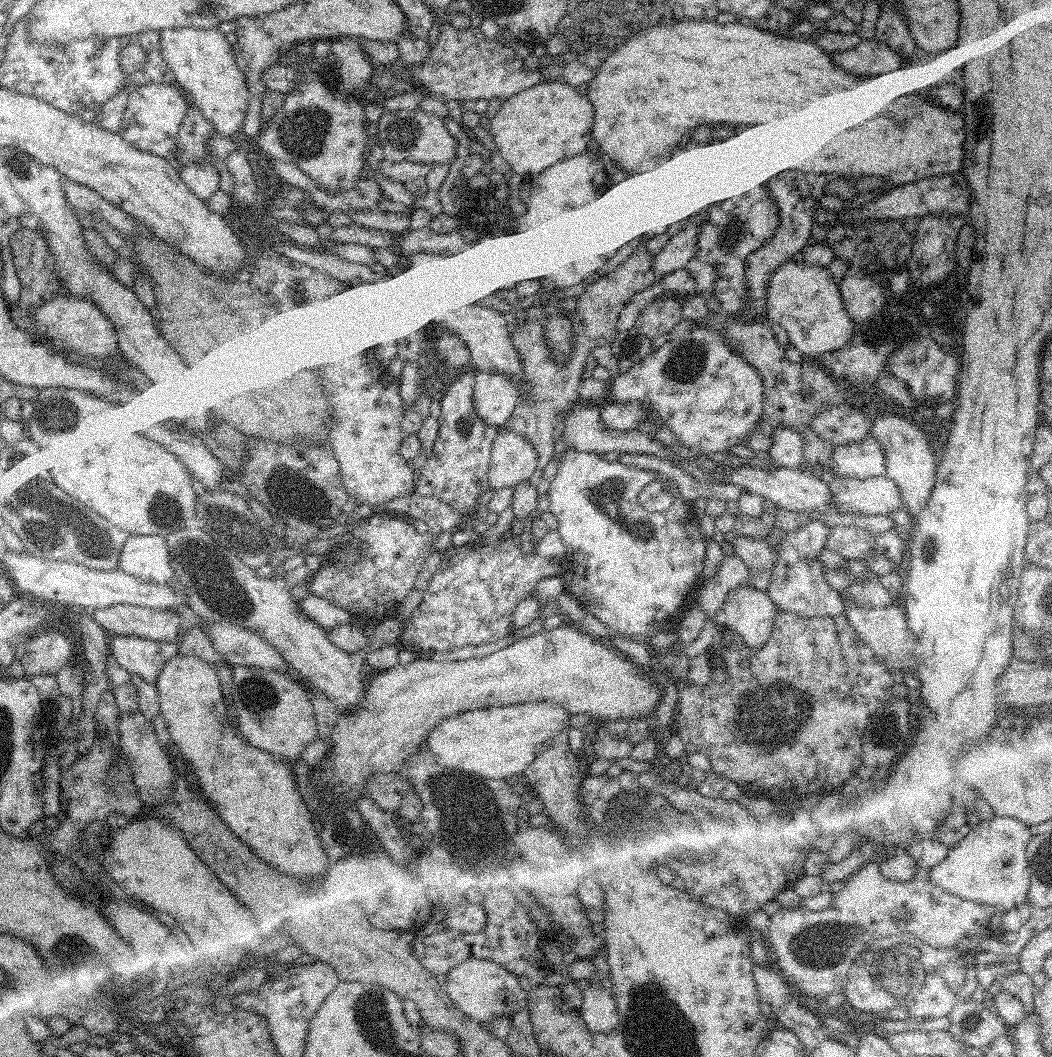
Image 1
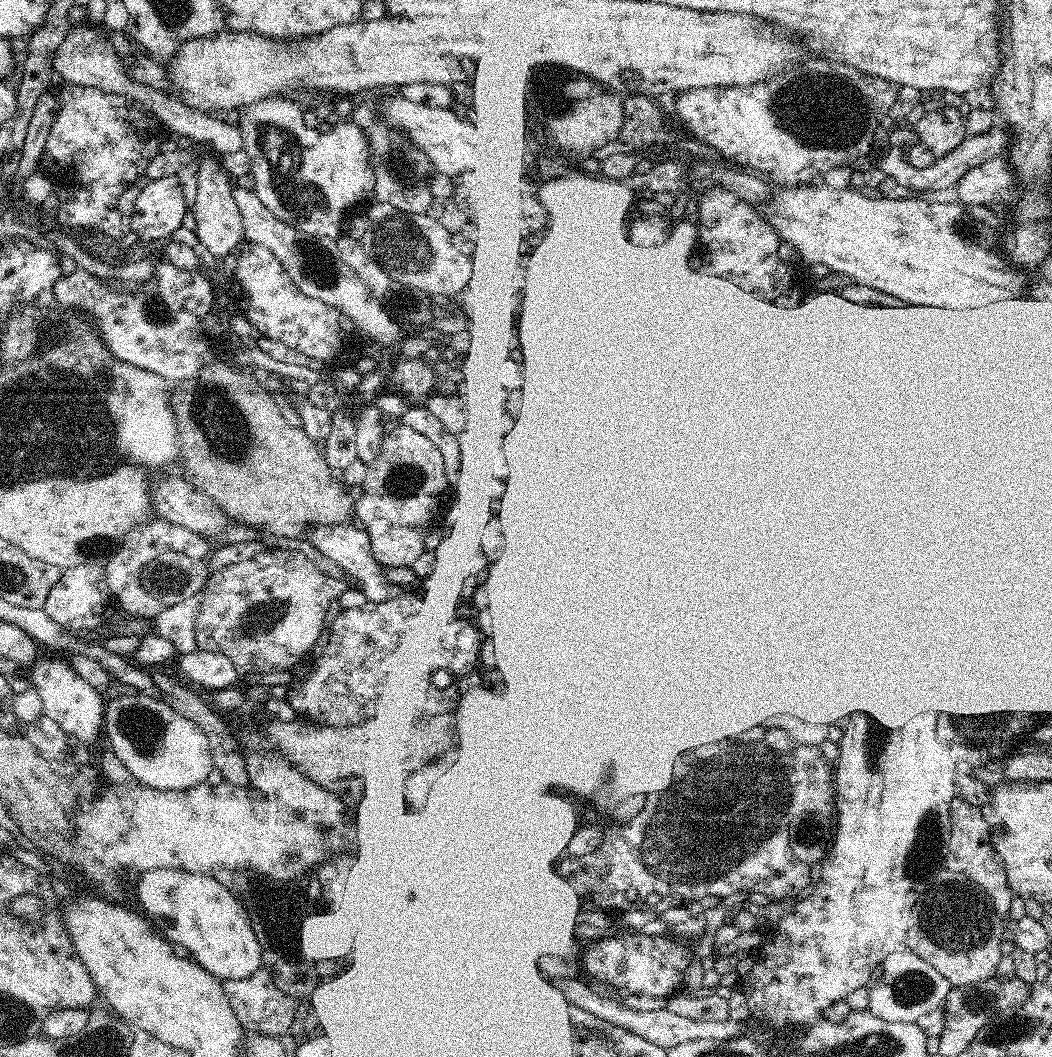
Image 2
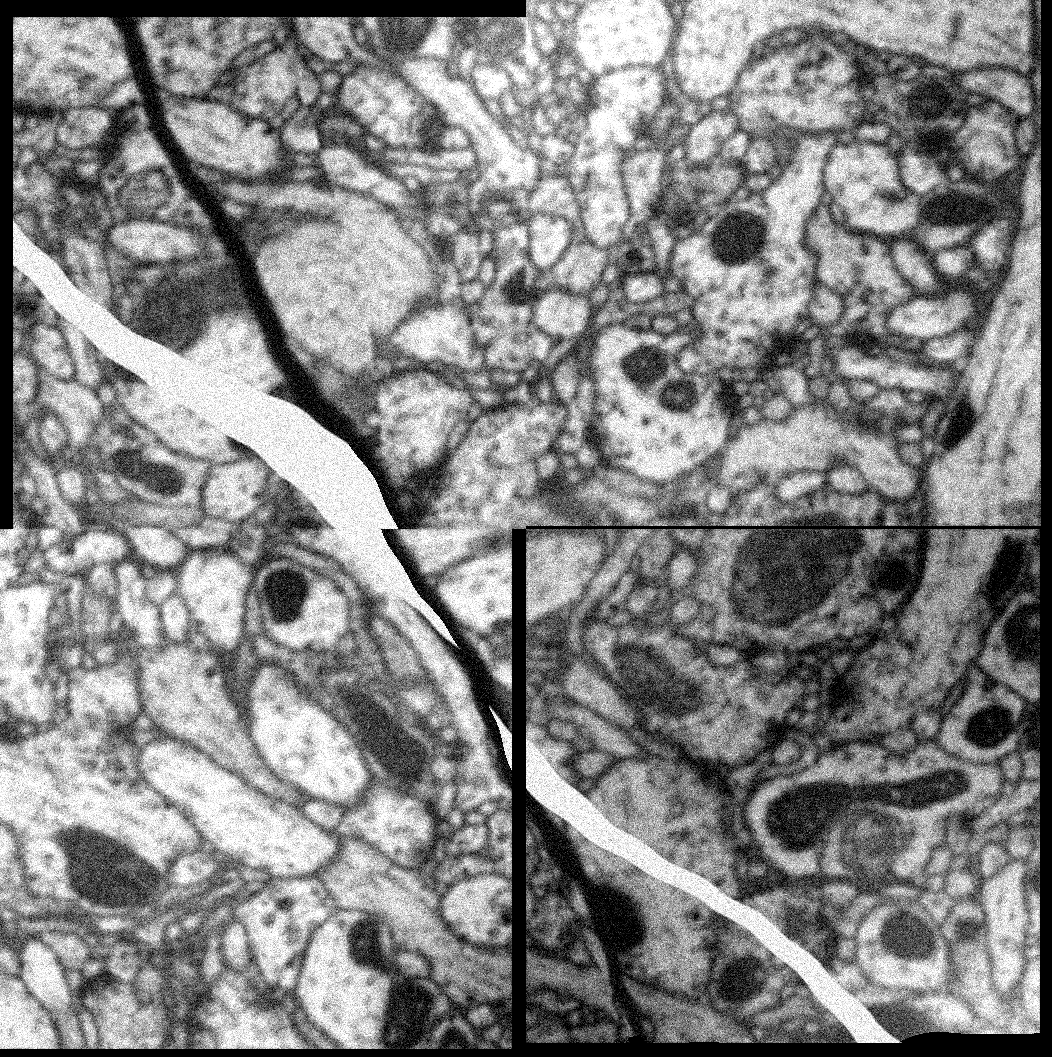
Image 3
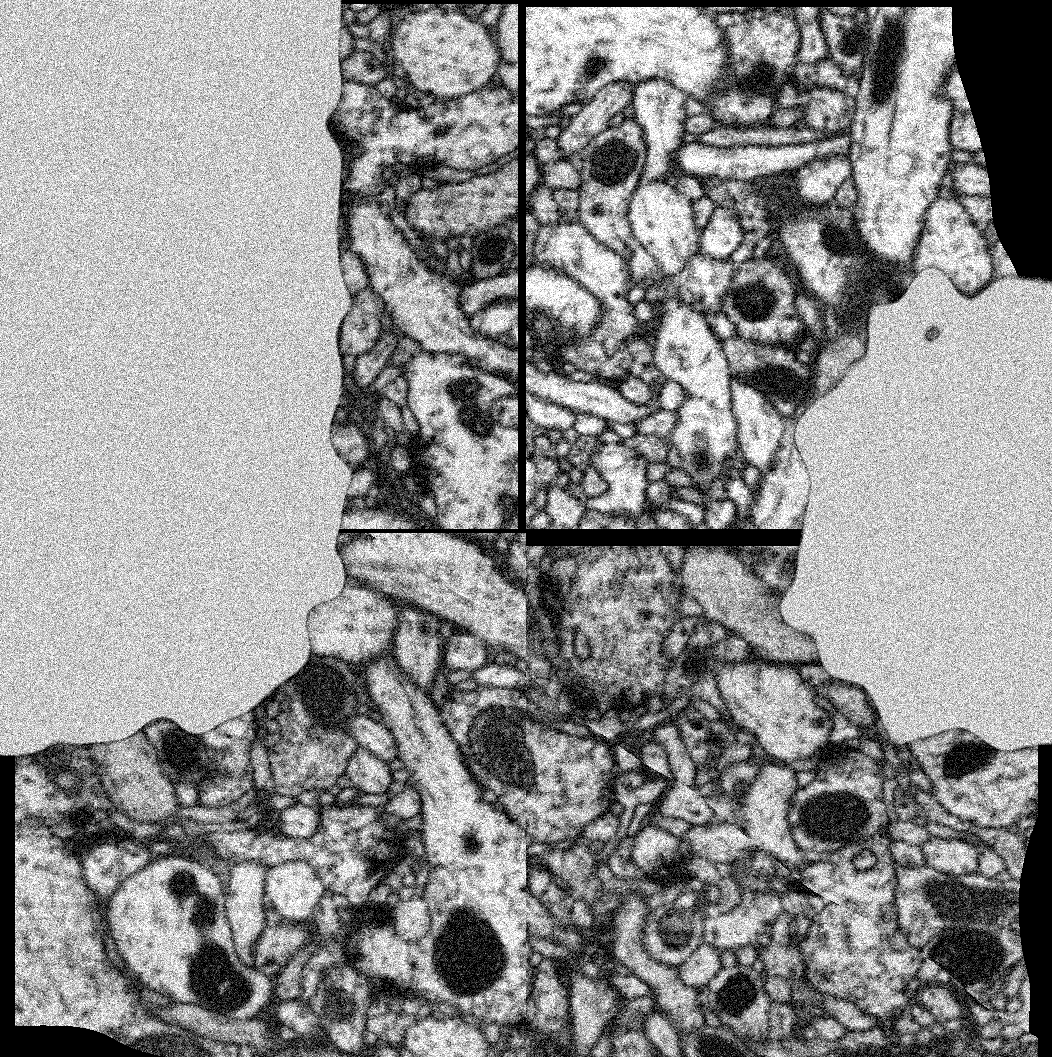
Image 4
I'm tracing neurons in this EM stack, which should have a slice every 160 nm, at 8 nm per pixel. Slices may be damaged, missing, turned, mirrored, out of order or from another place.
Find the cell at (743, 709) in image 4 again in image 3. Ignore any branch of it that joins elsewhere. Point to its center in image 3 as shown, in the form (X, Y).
(1025, 647)

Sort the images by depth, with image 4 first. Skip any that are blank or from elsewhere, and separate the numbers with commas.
4, 1, 3, 2

